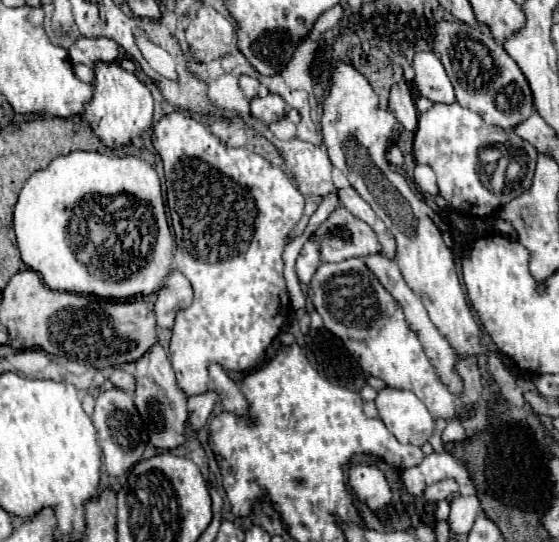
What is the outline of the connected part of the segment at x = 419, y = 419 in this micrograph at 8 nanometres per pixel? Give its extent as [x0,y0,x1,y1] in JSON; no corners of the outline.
[376,387,434,447]

